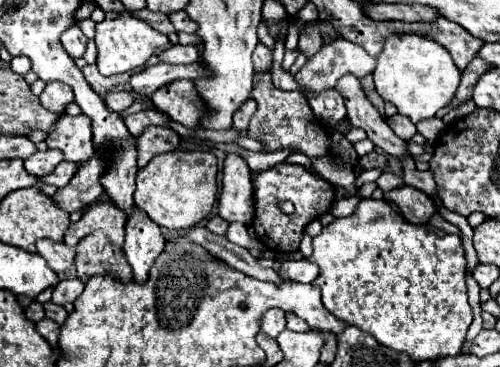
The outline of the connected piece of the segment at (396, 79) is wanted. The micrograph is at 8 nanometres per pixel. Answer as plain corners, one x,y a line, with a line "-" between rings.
392,35
378,57
374,85
384,101
390,101
398,107
400,115
406,115
418,123
434,117
438,109
452,103
460,85
460,71
454,67
452,55
448,55
440,43
418,35

